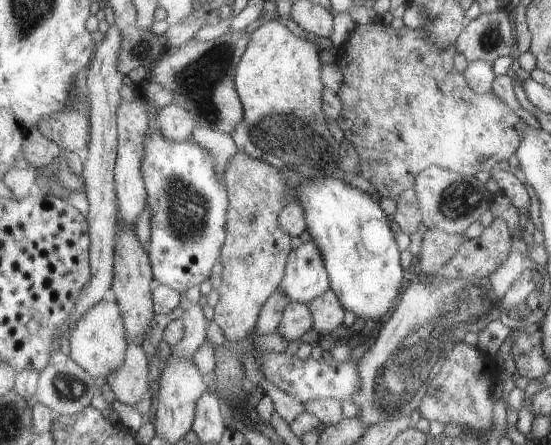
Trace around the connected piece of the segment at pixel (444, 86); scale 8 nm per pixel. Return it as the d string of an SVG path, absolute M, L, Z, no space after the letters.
M378 20L368 25L357 25L352 32L352 37L341 46L341 50L342 52L340 52L336 62L340 65L342 72L344 72L344 76L346 76L346 82L344 82L344 88L337 93L343 103L343 110L338 119L339 125L343 129L345 136L348 137L348 140L354 142L358 152L360 152L360 156L362 156L363 176L376 186L376 189L382 196L388 196L388 198L397 201L406 190L416 188L418 175L431 166L444 167L465 175L476 176L476 174L480 174L482 171L492 173L498 168L498 164L502 160L509 161L521 148L522 142L524 142L524 132L526 132L528 124L518 116L516 110L508 107L508 102L504 102L500 96L497 96L495 93L492 94L492 92L480 94L480 92L474 90L473 86L470 86L466 73L456 66L456 56L458 56L457 44L452 44L448 50L440 50L430 40L430 34L423 32L422 29L414 29L405 25L400 29L394 29L392 26L388 26Z

